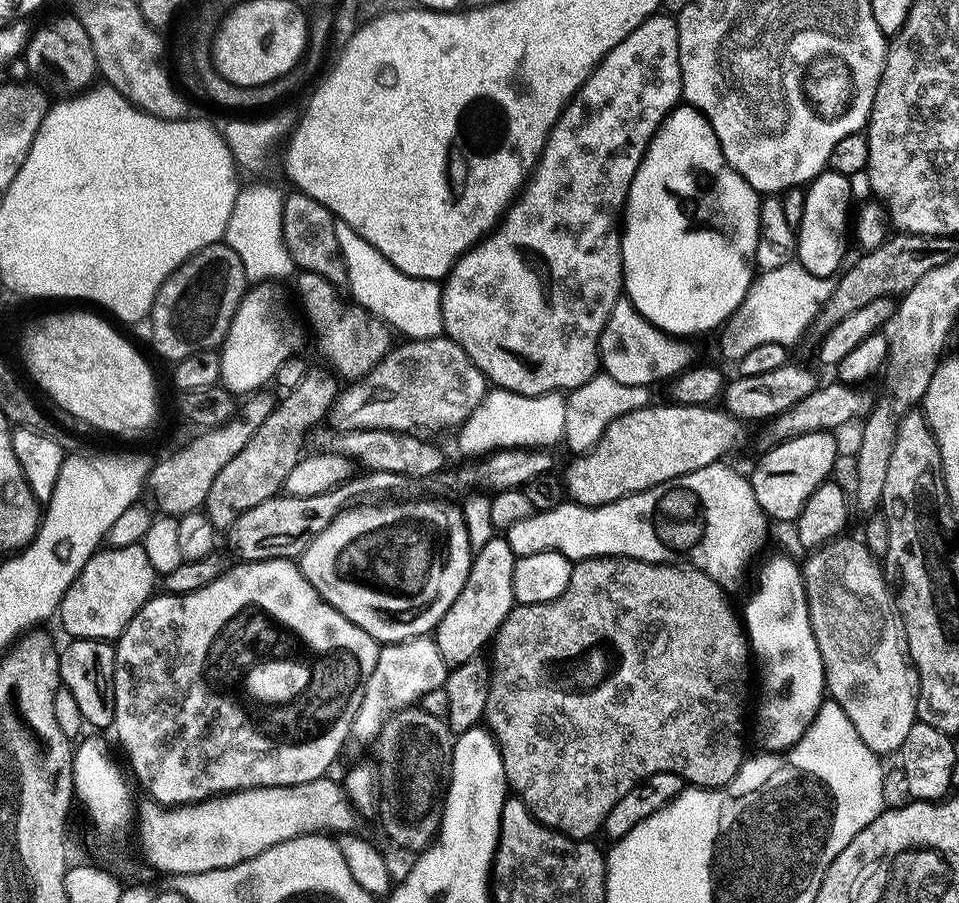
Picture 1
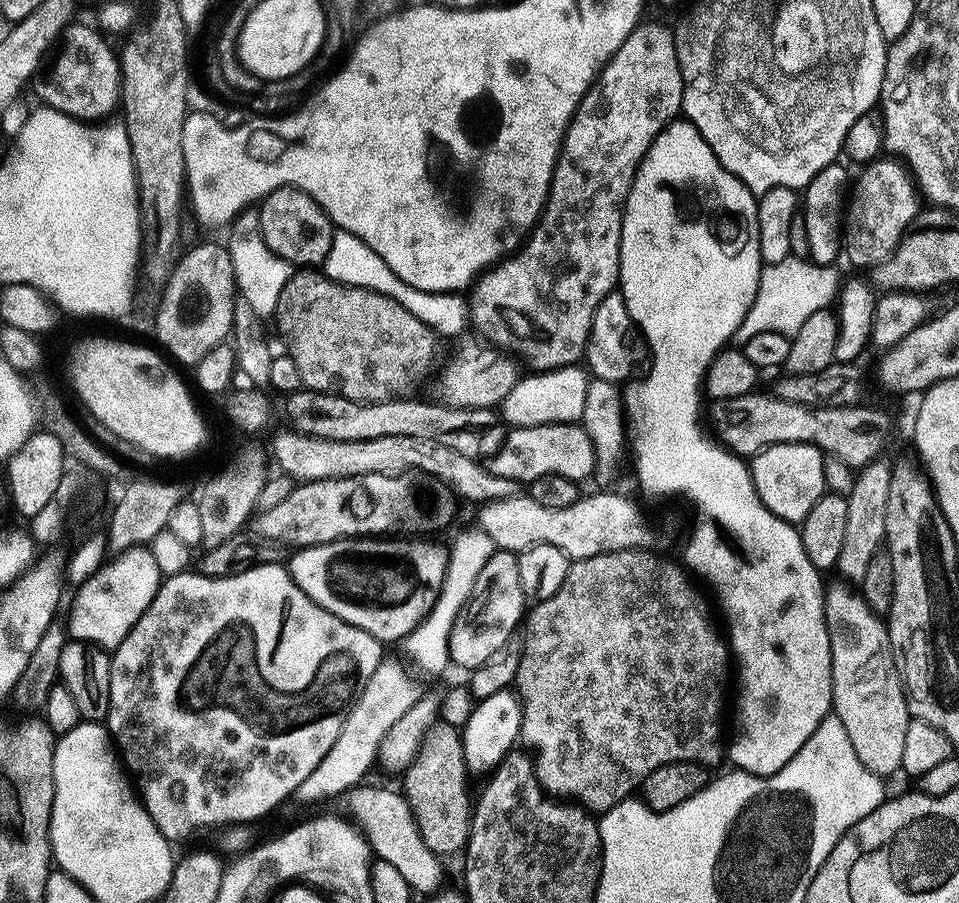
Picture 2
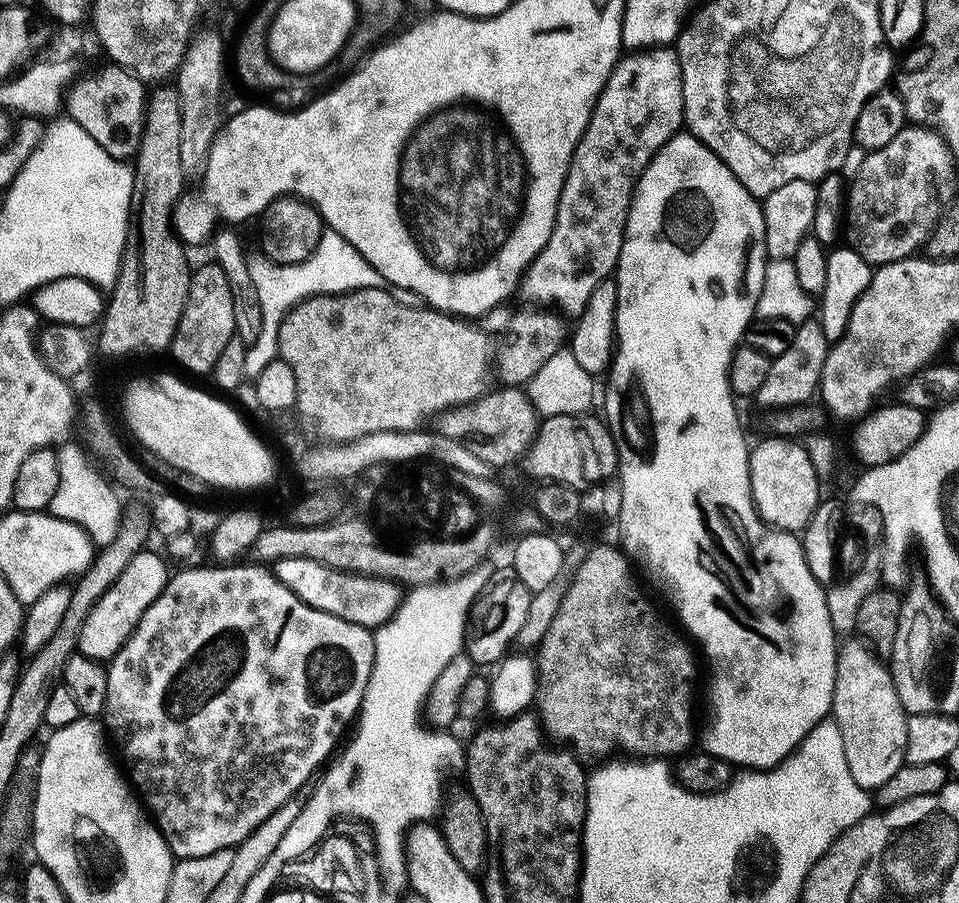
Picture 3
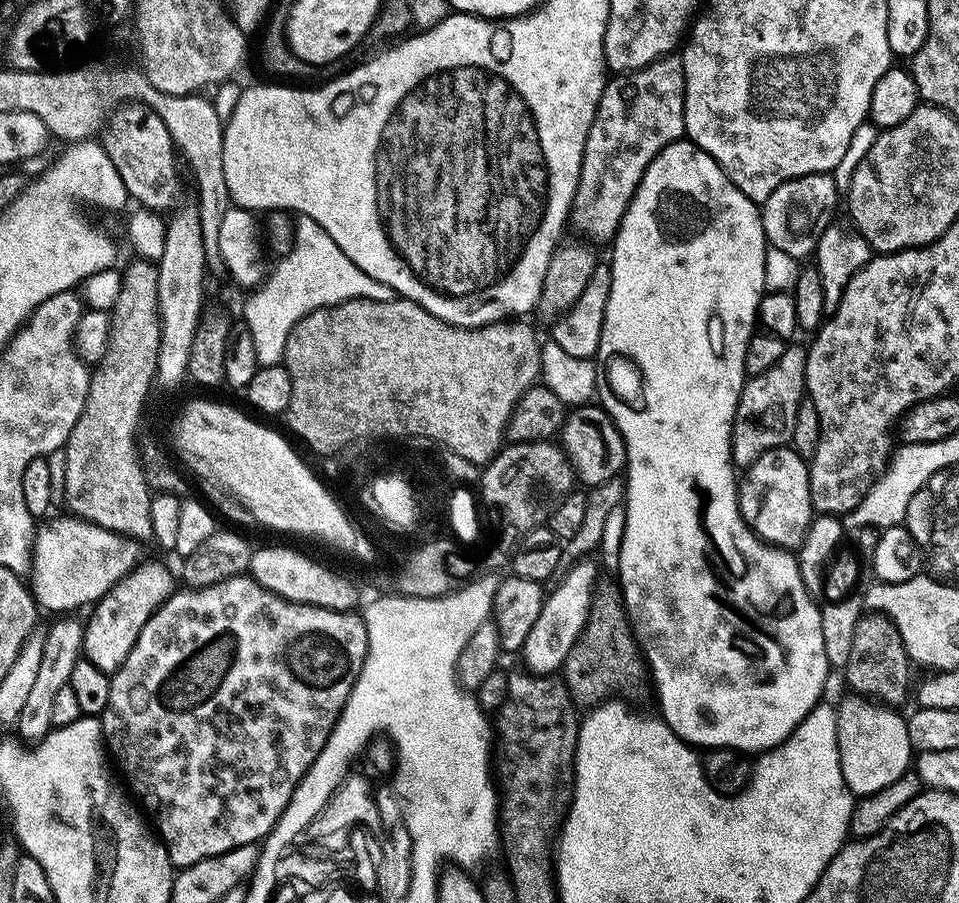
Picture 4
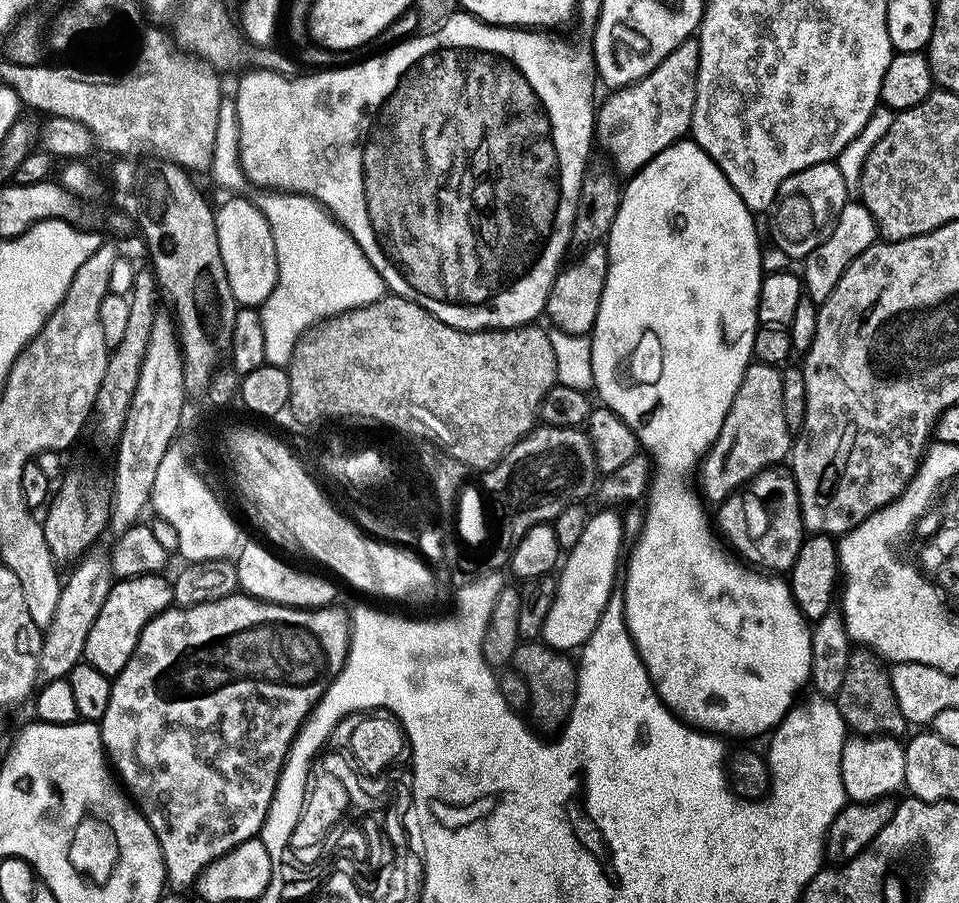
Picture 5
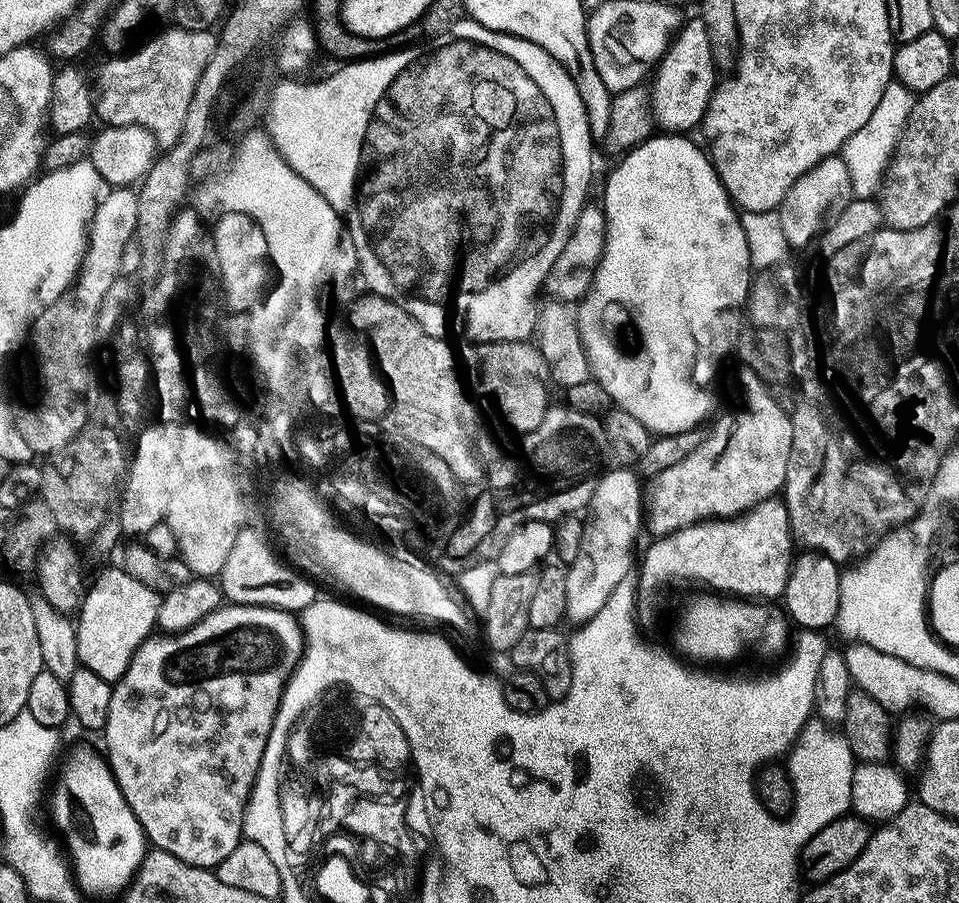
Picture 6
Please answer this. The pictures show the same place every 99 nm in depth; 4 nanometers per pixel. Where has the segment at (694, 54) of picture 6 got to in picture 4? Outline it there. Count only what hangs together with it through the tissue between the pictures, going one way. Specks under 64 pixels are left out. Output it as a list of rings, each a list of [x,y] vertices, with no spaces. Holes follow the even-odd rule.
[[[676,54],[657,60],[640,72],[609,79],[586,142],[580,185],[570,217],[571,223],[589,236],[589,241],[615,241],[648,168],[662,150],[685,139],[685,90],[684,62]]]

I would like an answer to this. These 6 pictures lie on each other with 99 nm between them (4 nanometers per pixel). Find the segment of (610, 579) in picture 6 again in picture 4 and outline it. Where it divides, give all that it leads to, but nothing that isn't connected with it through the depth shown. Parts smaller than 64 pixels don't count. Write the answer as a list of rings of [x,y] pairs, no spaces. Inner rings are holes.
[[[592,560],[579,562],[566,577],[561,579],[560,585],[553,593],[545,599],[541,617],[538,618],[537,625],[534,626],[530,637],[526,640],[526,646],[522,653],[527,668],[533,675],[552,676],[559,673],[569,658],[570,652],[579,642],[581,634],[592,611],[592,602],[598,588],[599,565]]]

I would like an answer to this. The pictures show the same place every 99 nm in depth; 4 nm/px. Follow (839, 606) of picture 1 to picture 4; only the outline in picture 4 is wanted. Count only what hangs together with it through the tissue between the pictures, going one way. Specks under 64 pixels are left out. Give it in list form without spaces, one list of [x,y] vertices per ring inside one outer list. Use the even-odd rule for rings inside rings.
[[[851,698],[838,708],[838,750],[842,774],[853,797],[863,798],[894,786],[914,764],[908,721],[899,711],[877,706],[864,698]]]

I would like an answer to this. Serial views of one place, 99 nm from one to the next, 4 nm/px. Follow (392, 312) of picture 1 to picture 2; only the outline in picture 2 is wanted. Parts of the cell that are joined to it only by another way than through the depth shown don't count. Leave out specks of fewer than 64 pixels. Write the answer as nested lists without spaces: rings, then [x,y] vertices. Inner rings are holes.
[[[337,231],[334,246],[330,250],[327,262],[322,265],[322,271],[324,275],[339,284],[365,288],[390,297],[406,310],[410,310],[410,314],[414,314],[414,318],[418,318],[418,322],[426,322],[426,326],[434,329],[436,335],[445,341],[451,340],[452,342],[464,336],[472,324],[472,309],[469,301],[463,295],[454,292],[434,294],[414,290],[414,286],[402,282],[402,278],[398,278],[398,274],[394,274],[394,270],[390,270],[390,266],[386,266],[384,259],[378,254],[374,254],[374,250],[370,250],[370,246],[366,246],[366,242],[362,242],[349,232]]]

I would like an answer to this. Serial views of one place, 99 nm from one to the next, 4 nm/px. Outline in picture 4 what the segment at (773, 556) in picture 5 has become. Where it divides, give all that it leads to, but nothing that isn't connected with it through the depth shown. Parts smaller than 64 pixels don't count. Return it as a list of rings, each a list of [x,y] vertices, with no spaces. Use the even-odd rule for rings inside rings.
[[[790,446],[770,450],[747,469],[745,476],[748,477],[745,480],[743,477],[738,491],[740,513],[748,527],[773,548],[799,550],[814,519],[809,461],[803,460]]]

